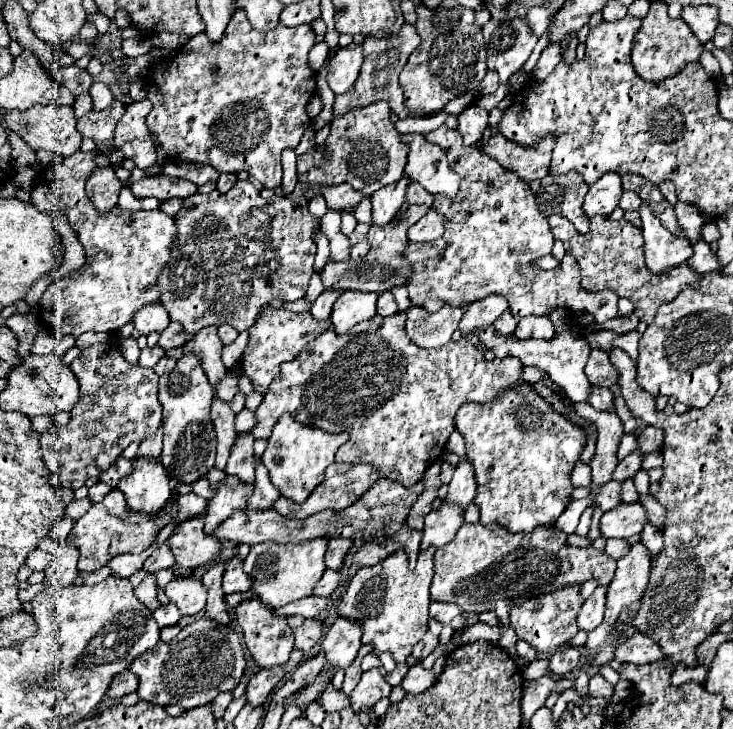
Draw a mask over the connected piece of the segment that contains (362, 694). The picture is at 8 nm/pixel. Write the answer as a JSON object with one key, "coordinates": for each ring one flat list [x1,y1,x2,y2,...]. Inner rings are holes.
{"coordinates":[[372,668,362,674,362,680,354,688,354,692,350,692,348,698,350,698,352,708,360,710,364,706,374,706,380,698,388,698,390,690,392,686,382,678,378,668]]}

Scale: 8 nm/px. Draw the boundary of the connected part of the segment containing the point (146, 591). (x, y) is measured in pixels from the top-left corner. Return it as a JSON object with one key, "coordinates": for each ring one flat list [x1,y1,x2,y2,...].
{"coordinates":[[146,574,146,578,140,582,140,586,134,588,134,594,136,594,136,598,138,598,150,612,154,612,154,610,160,606,160,602,158,602,158,586,156,586,154,574]]}

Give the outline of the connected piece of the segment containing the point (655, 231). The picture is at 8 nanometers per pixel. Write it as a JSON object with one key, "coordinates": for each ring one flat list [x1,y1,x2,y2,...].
{"coordinates":[[648,204,640,206,642,214,642,232,644,232,644,252,646,252,646,264,652,272,664,272,670,266,678,266,682,262,688,262,692,256,692,244,688,238,672,236,660,220,650,212]]}

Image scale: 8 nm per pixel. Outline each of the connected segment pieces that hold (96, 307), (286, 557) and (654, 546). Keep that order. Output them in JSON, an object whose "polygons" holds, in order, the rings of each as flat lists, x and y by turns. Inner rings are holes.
{"polygons":[[[76,152,68,158,64,158,62,164,58,164,52,170,54,176,40,180,32,190,32,206,36,206,42,212,50,212,50,208,54,208,54,206,58,210,62,210,62,214,68,218,72,230,76,232,76,236,86,252,86,264,72,276,56,278,48,286,48,290,44,292,42,300,40,300,41,315,44,321,54,330,58,330,60,334,72,334,74,338,78,338,84,332,114,332,114,330,122,328,144,304,156,302,160,298,156,280,170,258,170,244,176,238,174,220,170,216,166,216,162,210,126,212,116,206,114,210,100,214,94,208,94,204,90,202,90,198,84,192,84,180,96,168,96,164,92,160,94,156,96,156,96,152,90,152,90,154]],[[326,538,306,540,302,544,276,544,276,542,262,542,250,548,248,558,244,560,244,572,252,580,252,592,260,598,260,602,268,608,282,608,298,598,306,598,312,594,314,586,322,578,324,566,324,552,326,552]],[[646,524,646,528,642,528,642,532,640,532,640,536,642,536,642,544,650,550,650,554,652,556,656,556,660,550,662,550,662,532,654,526,654,524]]]}

